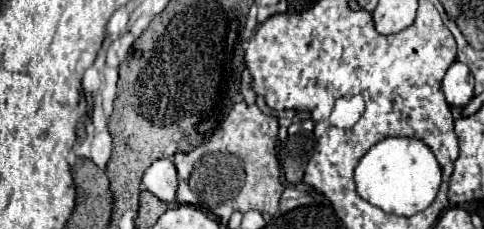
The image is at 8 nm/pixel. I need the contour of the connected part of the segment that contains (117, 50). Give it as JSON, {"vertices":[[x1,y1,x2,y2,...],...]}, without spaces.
{"vertices":[[125,33,117,41,113,41,107,51,107,65,119,65,127,57,127,51,133,41,135,41,135,37,131,33]]}

